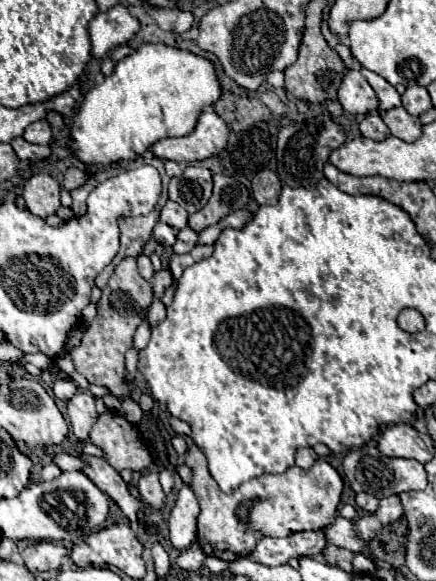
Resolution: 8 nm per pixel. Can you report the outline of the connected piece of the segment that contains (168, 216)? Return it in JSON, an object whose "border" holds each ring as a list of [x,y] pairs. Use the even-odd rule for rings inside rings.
{"border":[[[167,201],[165,207],[161,209],[161,219],[159,221],[163,221],[163,223],[171,225],[173,229],[181,231],[181,229],[187,227],[187,217],[189,215],[187,215],[187,211],[183,207],[179,207],[175,201]]]}

